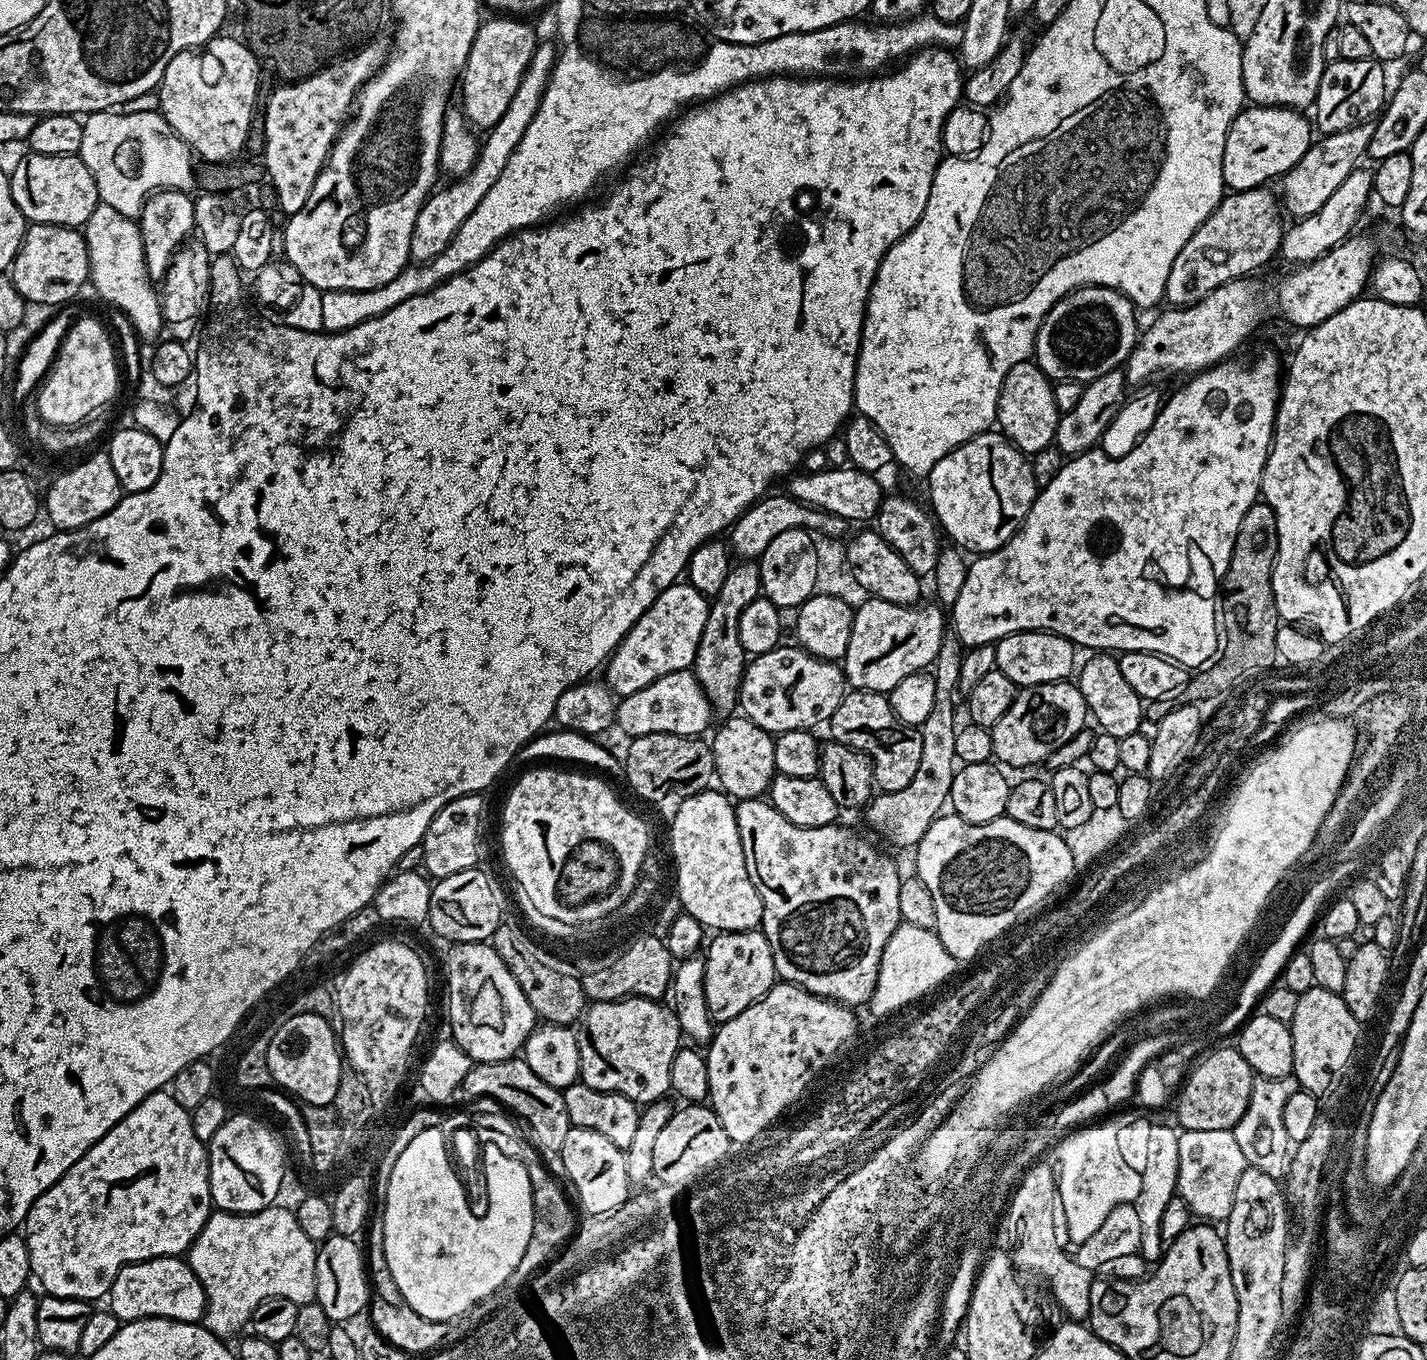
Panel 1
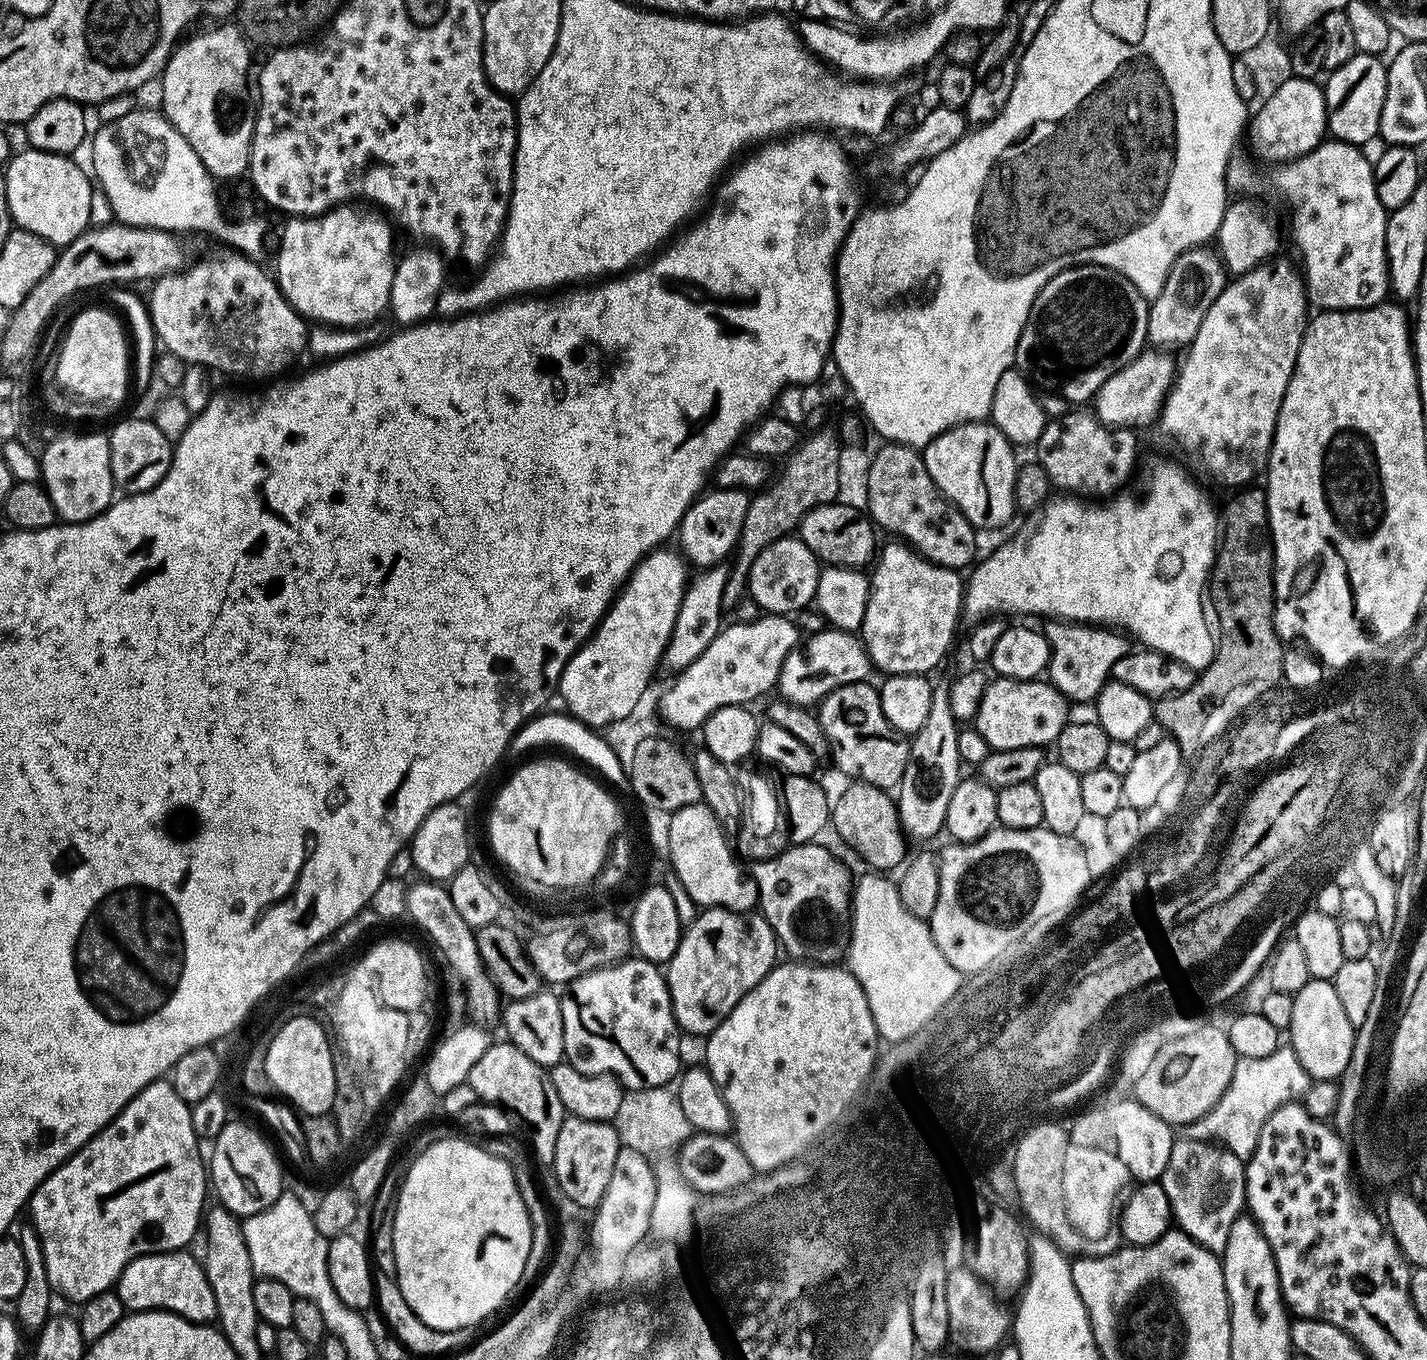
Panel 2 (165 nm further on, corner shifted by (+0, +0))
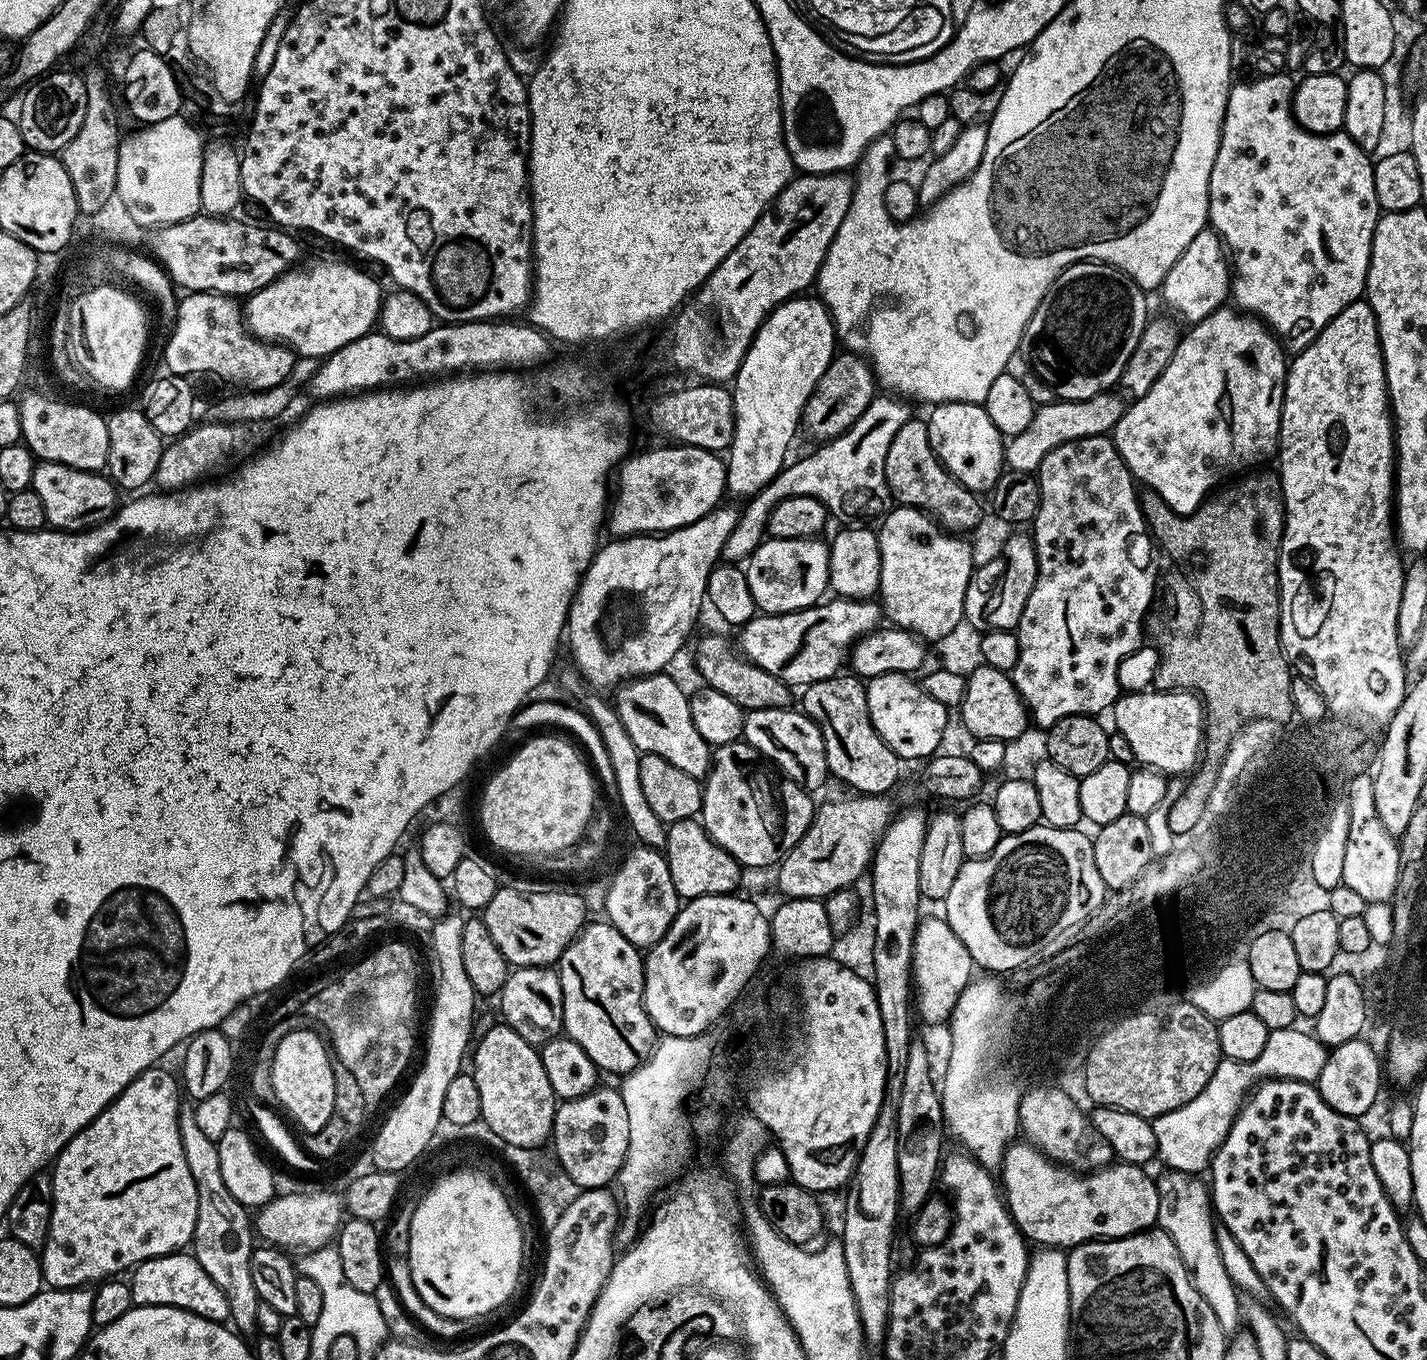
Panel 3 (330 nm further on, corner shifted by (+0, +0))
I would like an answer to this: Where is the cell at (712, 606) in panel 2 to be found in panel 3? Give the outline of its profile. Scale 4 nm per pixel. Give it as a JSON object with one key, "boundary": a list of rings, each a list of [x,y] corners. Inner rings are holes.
{"boundary":[[[878,394],[862,412],[854,426],[842,435],[821,443],[808,456],[785,465],[774,479],[751,497],[741,509],[733,533],[726,538],[721,557],[730,564],[749,559],[763,545],[767,535],[769,516],[773,508],[786,498],[814,497],[836,517],[848,522],[858,515],[881,517],[894,506],[892,492],[886,482],[886,453],[894,434],[912,418],[911,405],[890,394]]]}

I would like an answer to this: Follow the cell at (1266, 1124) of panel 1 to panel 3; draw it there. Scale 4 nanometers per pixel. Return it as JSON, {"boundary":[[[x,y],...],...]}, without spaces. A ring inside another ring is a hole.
{"boundary":[[[1293,1026],[1269,1032],[1262,1054],[1251,1062],[1221,1059],[1214,1074],[1210,1074],[1210,1082],[1206,1082],[1186,1106],[1178,1106],[1178,1110],[1170,1110],[1170,1114],[1162,1114],[1152,1121],[1157,1157],[1164,1159],[1173,1172],[1200,1174],[1203,1168],[1205,1171],[1211,1165],[1212,1155],[1232,1129],[1246,1097],[1257,1085],[1265,1080],[1297,1080],[1311,1084],[1322,1074],[1328,1053],[1329,1049],[1311,1031],[1303,1032],[1300,1026]]]}

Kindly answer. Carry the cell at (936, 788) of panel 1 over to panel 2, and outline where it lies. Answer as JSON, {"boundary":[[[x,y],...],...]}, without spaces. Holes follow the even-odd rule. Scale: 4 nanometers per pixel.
{"boundary":[[[853,781],[831,805],[831,827],[836,829],[845,845],[876,872],[899,869],[907,859],[905,831],[898,821],[893,797],[870,783]],[[890,796],[890,797],[889,797]]]}

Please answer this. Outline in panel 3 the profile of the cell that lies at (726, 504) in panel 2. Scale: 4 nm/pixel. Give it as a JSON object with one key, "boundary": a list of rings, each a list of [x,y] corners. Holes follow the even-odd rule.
{"boundary":[[[797,294],[791,300],[785,300],[778,307],[772,309],[764,323],[752,337],[752,345],[746,350],[746,354],[742,358],[740,368],[736,371],[734,379],[730,384],[730,391],[733,400],[733,416],[736,419],[734,422],[733,440],[726,451],[726,488],[729,493],[732,492],[736,496],[744,496],[743,498],[751,498],[757,492],[760,492],[774,477],[779,474],[784,468],[786,461],[789,459],[788,447],[792,444],[792,439],[796,436],[796,431],[799,433],[802,428],[804,419],[804,407],[810,398],[810,394],[814,394],[814,386],[818,386],[818,378],[822,378],[822,374],[826,374],[826,366],[830,366],[833,356],[838,352],[838,337],[836,335],[836,324],[832,321],[832,315],[829,314],[827,306],[823,300],[812,294]]]}

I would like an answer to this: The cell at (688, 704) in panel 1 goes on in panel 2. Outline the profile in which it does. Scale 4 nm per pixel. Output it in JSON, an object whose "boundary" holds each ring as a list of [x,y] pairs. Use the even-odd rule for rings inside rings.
{"boundary":[[[760,614],[756,620],[741,620],[741,624],[725,623],[706,650],[671,681],[658,713],[664,724],[703,729],[714,710],[731,704],[751,705],[751,700],[767,697],[767,692],[779,685],[782,662],[802,640],[802,632],[792,621],[795,619],[784,614]]]}

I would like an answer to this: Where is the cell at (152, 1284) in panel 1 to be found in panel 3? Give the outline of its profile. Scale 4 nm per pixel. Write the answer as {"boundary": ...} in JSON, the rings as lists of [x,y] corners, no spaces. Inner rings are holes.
{"boundary":[[[183,1251],[172,1252],[169,1256],[155,1256],[153,1260],[144,1260],[130,1272],[132,1302],[136,1306],[170,1306],[198,1314],[207,1320],[221,1322],[229,1319],[226,1294],[218,1290],[218,1282],[202,1270],[195,1256]]]}

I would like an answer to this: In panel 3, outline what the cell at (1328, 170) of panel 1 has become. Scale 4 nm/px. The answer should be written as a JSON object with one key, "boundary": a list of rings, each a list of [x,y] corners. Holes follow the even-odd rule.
{"boundary":[[[1206,226],[1198,234],[1194,234],[1190,246],[1178,254],[1178,262],[1170,266],[1166,278],[1160,283],[1158,295],[1164,299],[1167,311],[1179,318],[1185,325],[1191,326],[1202,322],[1210,314],[1225,307],[1232,286],[1232,269],[1220,236]]]}

